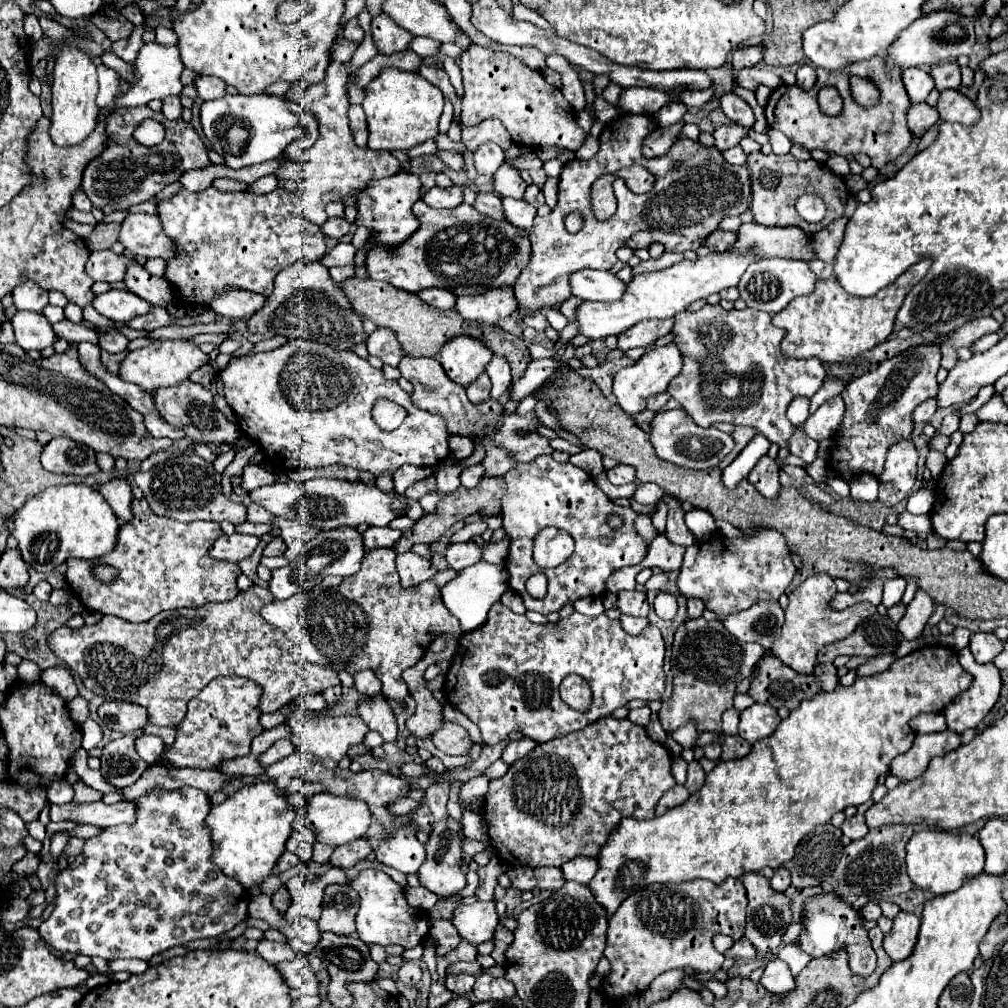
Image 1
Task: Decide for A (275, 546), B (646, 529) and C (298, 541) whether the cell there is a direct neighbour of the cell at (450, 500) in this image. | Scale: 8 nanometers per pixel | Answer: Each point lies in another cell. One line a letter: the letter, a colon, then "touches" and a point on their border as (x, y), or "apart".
A: apart
B: apart
C: apart

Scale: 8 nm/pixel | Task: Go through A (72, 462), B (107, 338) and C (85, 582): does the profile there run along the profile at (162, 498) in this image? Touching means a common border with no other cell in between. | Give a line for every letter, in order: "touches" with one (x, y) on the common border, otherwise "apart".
A: apart
B: apart
C: touches (176, 519)

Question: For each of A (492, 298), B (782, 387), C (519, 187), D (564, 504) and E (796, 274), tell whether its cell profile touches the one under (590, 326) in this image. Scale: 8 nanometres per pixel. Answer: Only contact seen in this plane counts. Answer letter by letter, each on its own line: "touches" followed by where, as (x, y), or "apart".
A: apart
B: touches (680, 311)
C: apart
D: apart
E: touches (744, 271)

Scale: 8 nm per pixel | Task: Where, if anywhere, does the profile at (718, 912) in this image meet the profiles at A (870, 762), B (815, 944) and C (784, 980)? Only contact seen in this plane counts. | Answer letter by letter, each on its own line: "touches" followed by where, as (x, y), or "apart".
A: touches (674, 882)
B: apart
C: apart

